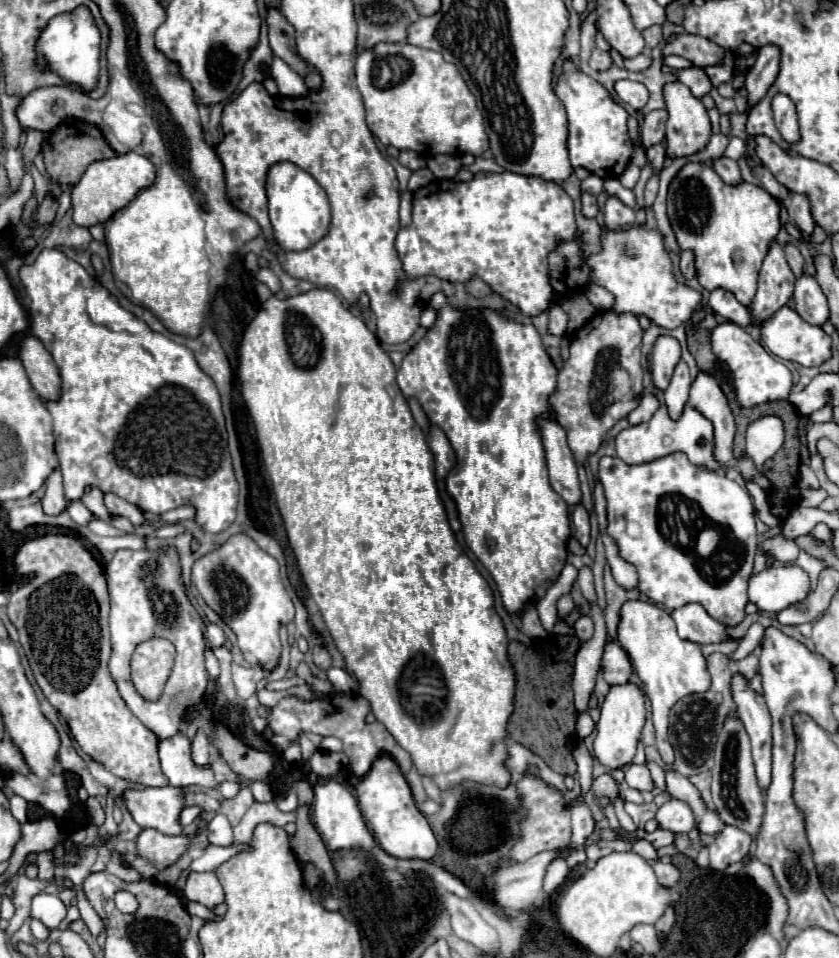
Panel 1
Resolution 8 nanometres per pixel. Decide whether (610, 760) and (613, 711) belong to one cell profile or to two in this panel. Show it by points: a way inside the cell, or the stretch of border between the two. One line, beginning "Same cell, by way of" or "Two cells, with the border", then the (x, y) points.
Same cell, by way of (609, 759)

